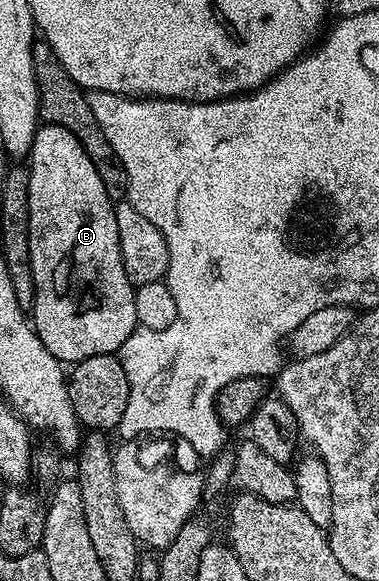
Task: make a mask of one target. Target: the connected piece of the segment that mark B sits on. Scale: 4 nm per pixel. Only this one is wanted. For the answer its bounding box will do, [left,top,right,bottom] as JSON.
[27,124,138,363]

